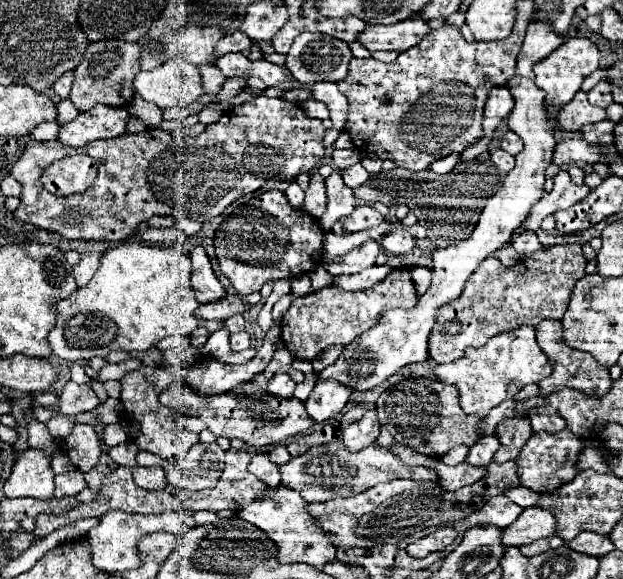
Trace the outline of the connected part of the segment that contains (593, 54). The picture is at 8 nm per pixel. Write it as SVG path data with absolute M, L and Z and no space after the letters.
M569 38L563 46L559 46L555 52L551 52L547 58L543 58L539 64L533 66L535 72L535 84L547 92L547 104L549 106L563 106L573 100L575 92L581 90L583 80L593 74L599 68L599 50L597 46L587 38Z

